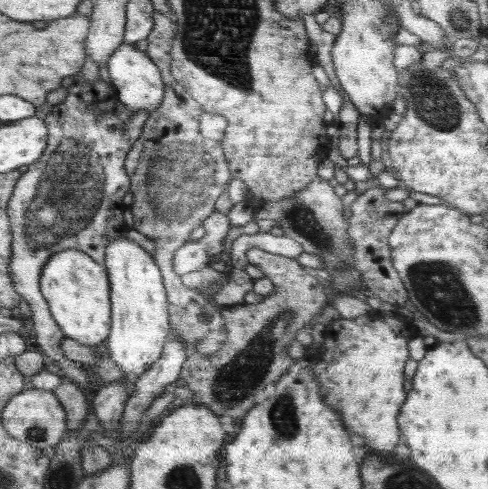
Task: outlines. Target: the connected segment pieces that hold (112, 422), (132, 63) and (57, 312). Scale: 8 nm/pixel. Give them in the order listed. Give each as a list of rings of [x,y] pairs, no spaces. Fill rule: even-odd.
[[[122,382],[106,383],[94,395],[94,414],[100,420],[104,430],[120,428],[124,416],[124,402],[129,400],[129,391]]]
[[[122,44],[107,62],[111,78],[111,86],[117,92],[122,103],[130,110],[156,110],[162,102],[165,86],[162,82],[158,66],[146,56],[146,52],[136,48],[134,44]]]
[[[67,249],[49,258],[41,275],[41,293],[45,295],[53,318],[65,338],[90,348],[96,348],[96,344],[109,338],[108,334],[112,333],[112,315],[108,276],[105,268],[82,250]]]

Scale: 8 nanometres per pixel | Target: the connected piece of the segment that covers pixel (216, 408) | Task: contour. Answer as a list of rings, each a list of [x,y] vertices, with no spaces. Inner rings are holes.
[[[258,247],[248,249],[246,258],[276,286],[274,292],[257,304],[244,302],[242,306],[222,307],[220,314],[227,335],[222,348],[212,355],[188,350],[179,376],[186,382],[186,388],[194,392],[192,402],[210,408],[218,417],[230,416],[236,423],[242,421],[250,408],[266,400],[271,387],[288,372],[294,359],[286,354],[286,348],[295,340],[298,330],[306,328],[330,301],[325,283],[295,259]]]

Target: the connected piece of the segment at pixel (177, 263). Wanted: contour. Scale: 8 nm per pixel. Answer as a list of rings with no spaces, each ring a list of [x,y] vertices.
[[[214,212],[203,222],[204,236],[197,242],[187,241],[178,247],[173,258],[173,268],[179,276],[185,276],[194,270],[208,266],[211,257],[224,250],[224,241],[232,228],[224,214]]]

